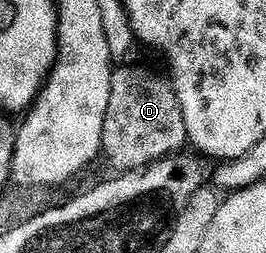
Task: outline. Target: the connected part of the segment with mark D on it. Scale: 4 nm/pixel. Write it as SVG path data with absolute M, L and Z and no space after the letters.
M123 66L111 76L109 92L109 108L105 112L105 128L103 129L102 157L112 166L112 171L126 172L140 170L163 158L180 153L188 145L185 116L181 112L181 104L177 100L177 92L166 77L154 74L143 66Z

